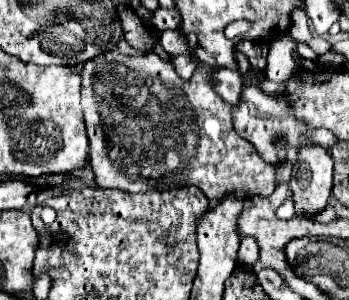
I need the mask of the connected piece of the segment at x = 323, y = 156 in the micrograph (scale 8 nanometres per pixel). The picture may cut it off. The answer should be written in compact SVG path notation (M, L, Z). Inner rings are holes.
M304 146L294 160L290 190L298 218L322 212L332 194L332 158L322 146Z

